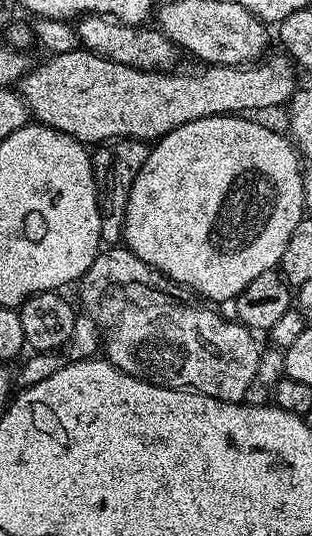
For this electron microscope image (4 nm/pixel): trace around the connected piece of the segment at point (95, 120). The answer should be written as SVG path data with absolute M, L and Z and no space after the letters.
M81 48L73 50L72 52L64 52L63 54L56 54L47 57L46 63L43 66L35 65L28 73L22 77L21 82L17 83L16 89L21 94L24 101L26 101L26 109L29 117L35 123L47 126L53 130L64 132L68 136L72 136L77 142L83 144L105 144L112 142L116 138L140 138L143 140L157 140L168 132L172 132L180 124L188 124L192 120L200 120L208 116L216 116L217 114L232 114L235 116L241 115L243 112L254 112L250 110L270 110L273 106L285 107L289 103L290 98L296 89L294 83L294 74L296 75L296 67L285 53L277 52L271 53L265 60L259 60L248 66L212 66L207 65L205 68L198 68L202 70L194 70L191 74L178 74L179 72L163 72L160 70L141 70L140 68L132 68L128 64L114 64L112 60L104 60L100 56L96 56L92 52L83 50Z

